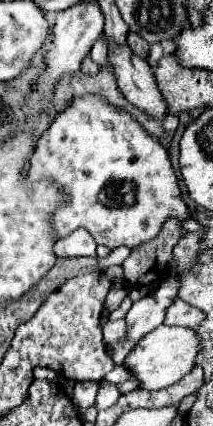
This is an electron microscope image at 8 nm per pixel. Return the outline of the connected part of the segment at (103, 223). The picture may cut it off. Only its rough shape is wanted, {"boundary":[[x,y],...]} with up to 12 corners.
{"boundary":[[101,96],[41,136],[57,238],[109,248],[191,216],[169,152]]}

